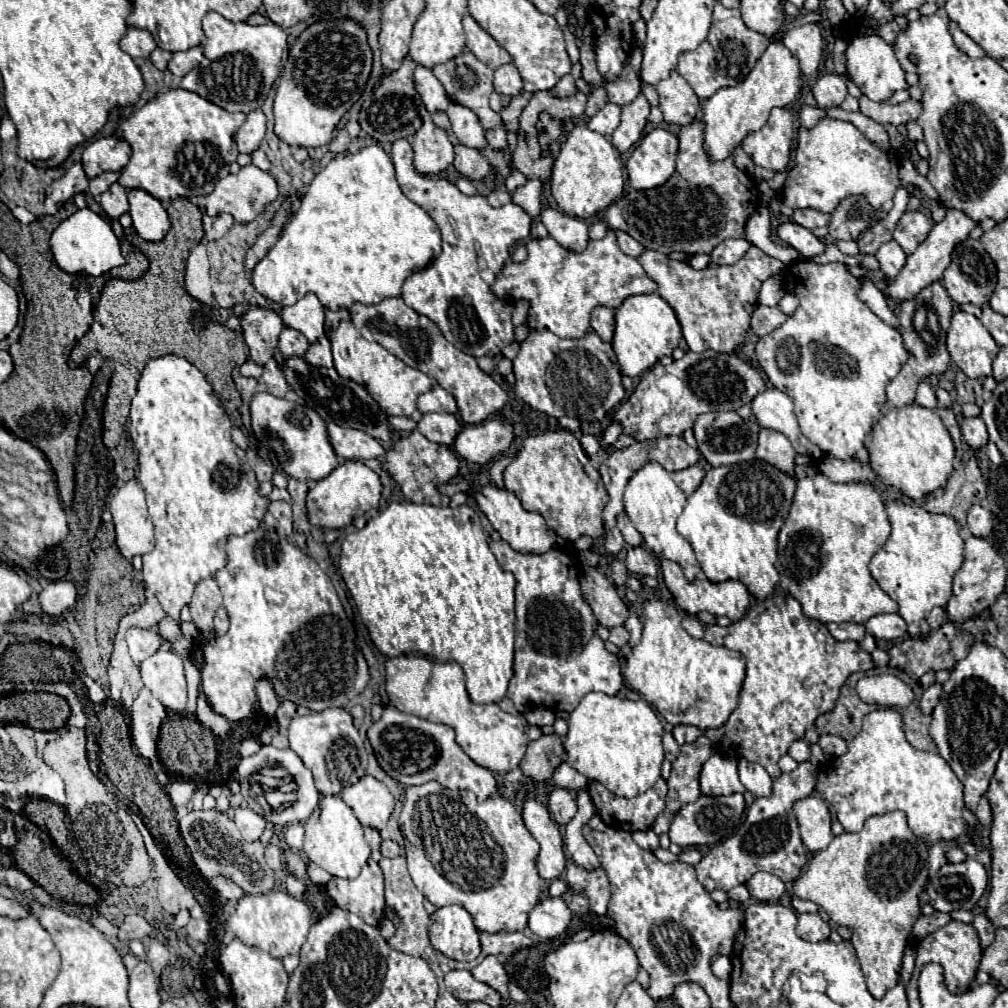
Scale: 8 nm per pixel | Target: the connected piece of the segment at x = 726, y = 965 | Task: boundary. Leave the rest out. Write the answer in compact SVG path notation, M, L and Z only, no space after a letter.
M719 956L715 958L715 962L711 964L711 970L715 976L719 976L721 980L729 980L729 974L731 974L731 962L727 956Z

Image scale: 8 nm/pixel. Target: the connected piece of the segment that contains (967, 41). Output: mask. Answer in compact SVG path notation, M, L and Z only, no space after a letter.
M951 22L951 28L949 28L949 30L951 30L951 36L953 36L957 48L963 50L967 56L971 56L971 58L983 58L983 56L985 56L985 52L983 52L967 34L963 34L953 22Z

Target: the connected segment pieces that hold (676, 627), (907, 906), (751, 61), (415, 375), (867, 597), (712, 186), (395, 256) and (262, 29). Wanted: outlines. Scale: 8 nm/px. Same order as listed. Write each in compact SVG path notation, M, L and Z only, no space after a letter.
M649 600L643 604L643 636L623 664L623 678L669 724L691 724L703 730L719 728L737 706L737 694L745 678L745 658L729 648L691 638L681 628L681 618L683 612L667 602Z
M897 810L883 816L871 816L865 822L863 830L857 834L843 832L841 836L835 836L825 850L813 854L811 862L803 868L801 876L793 882L793 896L819 904L829 914L833 924L851 928L853 932L851 944L855 948L867 988L873 998L883 998L885 992L899 982L903 950L915 920L921 916L921 906L917 896L927 884L927 874L929 874L927 868L929 868L927 844L911 834L905 814Z
M717 2L707 38L697 50L683 52L679 56L677 72L691 84L691 88L699 98L709 98L723 86L737 86L739 82L743 82L767 46L769 38L749 30L741 20L739 10L729 10L721 2Z
M343 320L339 324L339 328L331 334L331 346L337 374L341 378L351 378L357 384L363 384L387 416L411 416L417 408L417 396L435 386L435 380L431 380L427 374L409 368L391 352L387 352L381 344L365 340L353 326L353 322Z
M823 474L797 480L789 516L779 532L779 560L775 564L781 574L779 586L799 600L809 618L823 624L865 624L871 616L897 612L897 602L879 588L867 568L889 534L891 524L883 500L871 484L835 484Z
M699 118L681 126L677 134L677 170L663 186L645 192L629 188L619 202L609 206L607 224L613 230L623 230L645 248L663 254L709 254L727 238L745 238L745 222L759 206L757 184L747 172L735 166L733 156L721 162L709 160L703 148L703 128L703 120Z
M377 144L373 146L367 146L367 148L361 148L357 154L339 154L337 158L333 158L327 168L323 168L315 178L313 182L309 184L307 188L307 194L303 196L301 200L301 208L299 212L295 214L295 218L289 222L289 226L281 232L277 244L269 250L269 254L253 268L253 276L251 276L251 282L255 286L255 290L259 294L263 294L267 300L271 302L277 302L279 306L291 306L295 304L297 300L301 300L305 294L313 292L317 294L317 298L321 300L321 304L327 308L327 310L339 310L339 308L351 308L355 302L361 302L361 304L379 304L381 300L385 298L391 298L391 296L399 296L401 294L401 286L403 282L417 270L423 270L427 264L431 264L441 252L441 234L439 234L439 228L437 224L433 222L433 218L423 210L419 208L417 204L413 204L399 188L397 180L395 180L395 170L393 170L393 162L391 158L385 154L383 148L379 148Z
M209 12L203 18L203 30L205 60L183 76L177 86L203 96L227 112L249 114L261 108L281 70L281 54L287 46L285 30L273 22L263 26L251 26L247 22L235 24L217 12Z

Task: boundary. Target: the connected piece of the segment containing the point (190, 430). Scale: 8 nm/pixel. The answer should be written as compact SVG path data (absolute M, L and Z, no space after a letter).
M169 354L147 362L131 402L129 434L139 450L139 482L147 494L149 514L155 524L155 548L143 554L143 582L157 596L161 608L180 624L181 608L191 602L195 584L207 576L215 576L227 564L227 536L257 530L271 500L259 494L259 482L247 464L245 450L233 444L231 420L213 394L213 388L185 358Z

